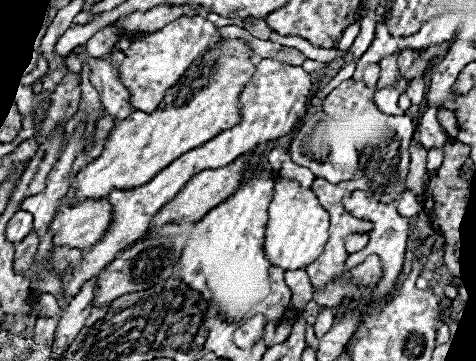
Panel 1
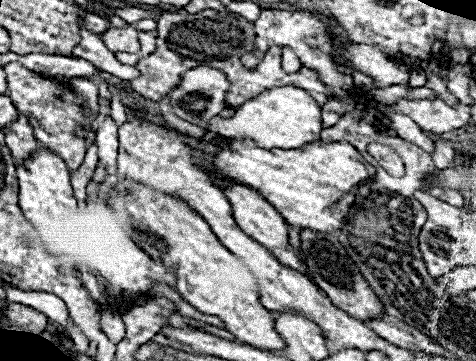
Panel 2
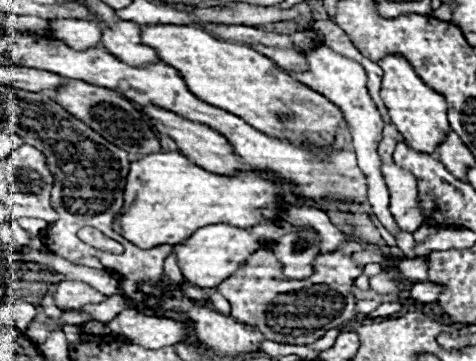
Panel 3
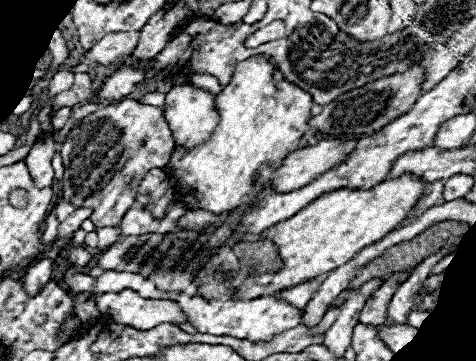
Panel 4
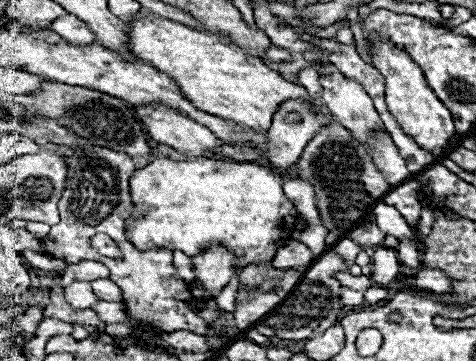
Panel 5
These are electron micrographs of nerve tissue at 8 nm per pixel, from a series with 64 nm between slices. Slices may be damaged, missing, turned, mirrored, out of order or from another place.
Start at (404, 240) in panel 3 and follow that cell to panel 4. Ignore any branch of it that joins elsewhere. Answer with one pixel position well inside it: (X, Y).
(77, 282)

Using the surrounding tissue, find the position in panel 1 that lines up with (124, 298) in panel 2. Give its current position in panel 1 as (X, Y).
(131, 56)

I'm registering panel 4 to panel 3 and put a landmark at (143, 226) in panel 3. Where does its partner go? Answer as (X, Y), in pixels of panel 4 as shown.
(255, 76)

